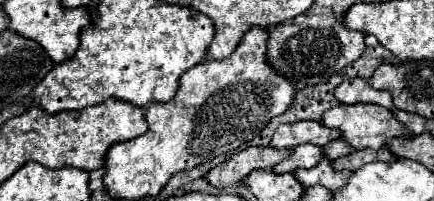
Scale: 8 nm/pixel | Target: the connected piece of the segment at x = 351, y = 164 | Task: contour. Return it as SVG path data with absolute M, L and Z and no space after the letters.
M381 147L381 149L361 149L361 151L353 151L347 157L335 159L333 161L333 169L335 171L343 171L343 169L357 171L359 167L363 167L367 163L373 163L373 161L395 161L395 159L397 157L387 147Z

